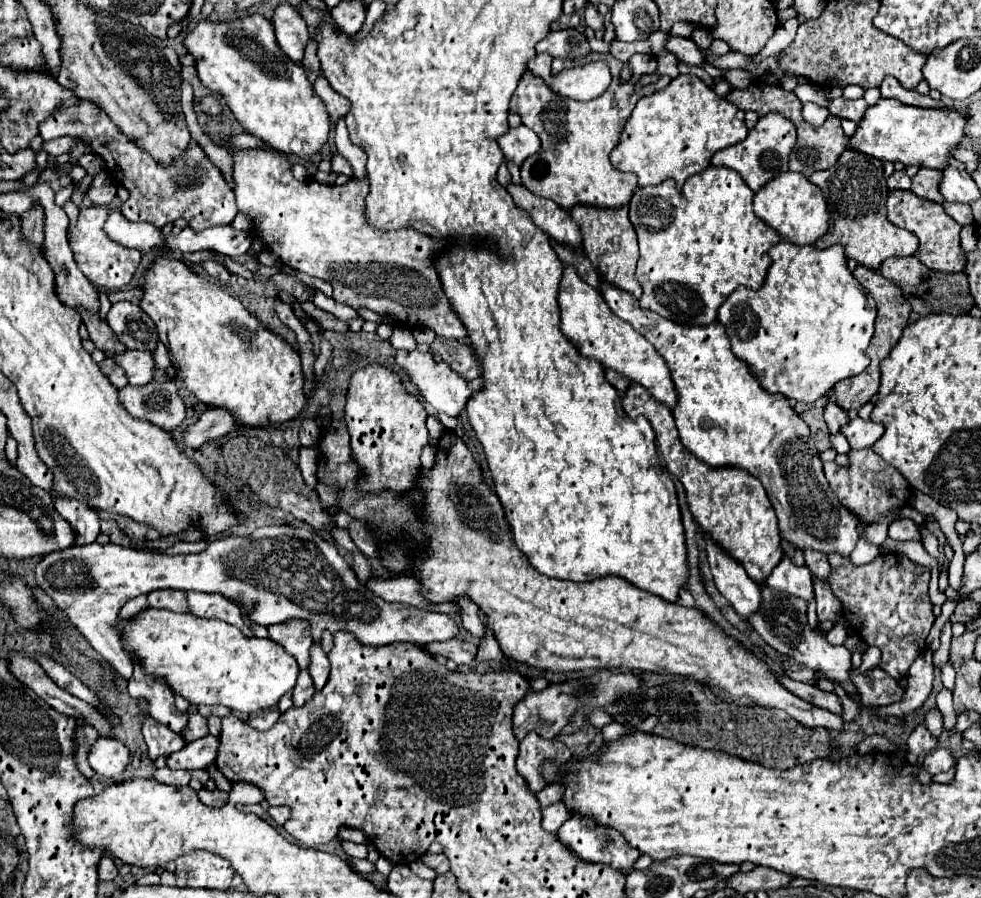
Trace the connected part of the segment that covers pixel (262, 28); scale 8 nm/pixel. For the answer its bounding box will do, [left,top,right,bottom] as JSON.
[185,16,331,160]

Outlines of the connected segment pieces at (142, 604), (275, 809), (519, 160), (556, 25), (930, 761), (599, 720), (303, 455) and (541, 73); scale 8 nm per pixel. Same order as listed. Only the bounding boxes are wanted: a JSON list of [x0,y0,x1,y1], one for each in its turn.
[[119,596,149,622],[269,806,291,826],[499,126,541,166],[551,14,581,30],[923,748,953,776],[589,709,614,728],[299,447,319,489],[527,54,553,78]]

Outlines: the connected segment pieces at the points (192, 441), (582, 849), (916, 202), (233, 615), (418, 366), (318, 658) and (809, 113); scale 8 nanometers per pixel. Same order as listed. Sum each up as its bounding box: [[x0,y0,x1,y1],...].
[[183,408,239,450],[557,816,639,874],[887,190,965,272],[187,592,253,636],[397,350,473,416],[307,642,329,690],[802,102,829,126]]

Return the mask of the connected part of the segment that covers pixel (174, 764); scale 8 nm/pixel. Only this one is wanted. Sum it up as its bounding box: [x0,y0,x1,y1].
[167,734,219,770]

